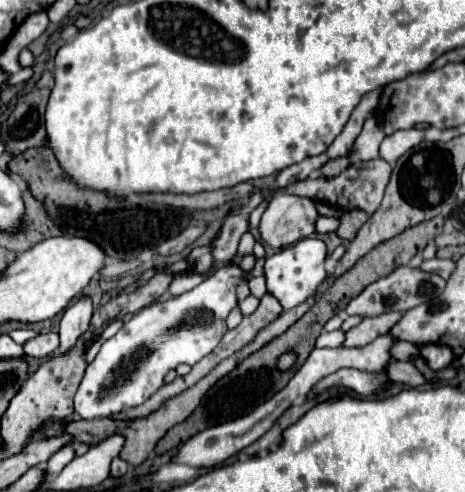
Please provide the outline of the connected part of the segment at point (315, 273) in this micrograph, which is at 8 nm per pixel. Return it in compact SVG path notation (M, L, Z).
M304 238L276 252L274 256L266 258L266 264L264 264L268 292L282 304L284 310L298 306L308 296L312 296L316 292L316 286L328 276L324 270L324 260L326 260L326 244L318 238Z

